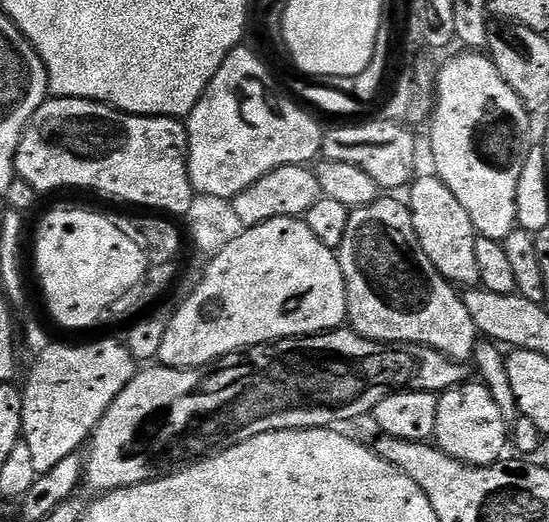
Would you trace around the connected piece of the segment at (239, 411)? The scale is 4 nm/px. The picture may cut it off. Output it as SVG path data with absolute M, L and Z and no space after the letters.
M343 326L332 332L319 332L316 336L296 336L289 340L280 340L272 344L259 344L256 348L245 349L231 357L228 362L215 362L204 368L163 368L161 366L146 366L143 370L135 371L132 382L120 390L116 402L108 406L104 418L94 428L88 441L90 453L84 456L84 484L90 487L94 494L114 492L118 488L127 488L137 484L146 484L150 480L158 480L161 476L170 476L173 472L180 472L183 468L198 463L199 460L226 448L236 446L240 442L248 442L248 438L256 438L260 434L269 432L287 432L297 428L328 428L338 426L341 420L358 420L361 416L369 417L374 407L386 396L393 396L395 392L433 392L441 394L458 384L467 383L465 363L451 360L440 350L429 348L426 344L384 344L381 340L370 340L359 332Z

